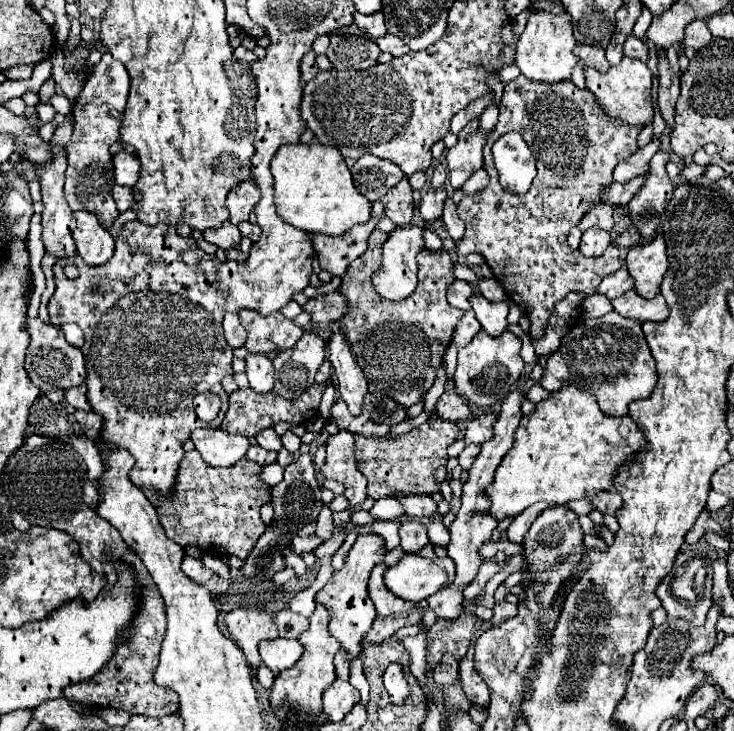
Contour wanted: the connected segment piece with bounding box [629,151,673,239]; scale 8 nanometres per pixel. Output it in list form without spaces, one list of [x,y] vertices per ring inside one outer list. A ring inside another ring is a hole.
[[[659,151],[653,155],[651,169],[647,173],[643,187],[629,201],[631,221],[639,227],[645,239],[651,239],[655,235],[657,225],[661,223],[665,205],[669,203],[673,193],[673,183],[665,171],[665,165],[669,159],[671,159],[669,151]]]

